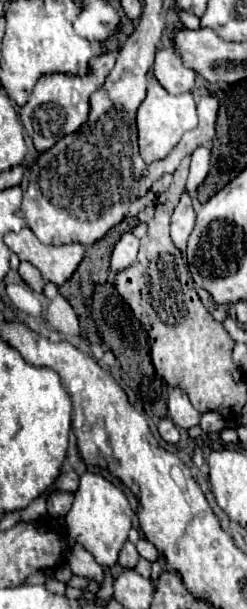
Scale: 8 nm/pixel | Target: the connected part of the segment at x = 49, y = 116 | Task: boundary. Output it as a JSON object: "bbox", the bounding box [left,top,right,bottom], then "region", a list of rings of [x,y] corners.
{"bbox":[20,52,118,152],"region":[[[106,52],[102,56],[96,56],[96,60],[90,60],[88,72],[84,76],[68,76],[64,72],[52,72],[48,76],[40,76],[30,100],[20,110],[22,124],[26,132],[32,136],[36,150],[46,152],[60,138],[76,132],[86,122],[88,112],[90,112],[90,94],[96,92],[104,84],[108,72],[114,66],[116,56],[118,52]]]}

